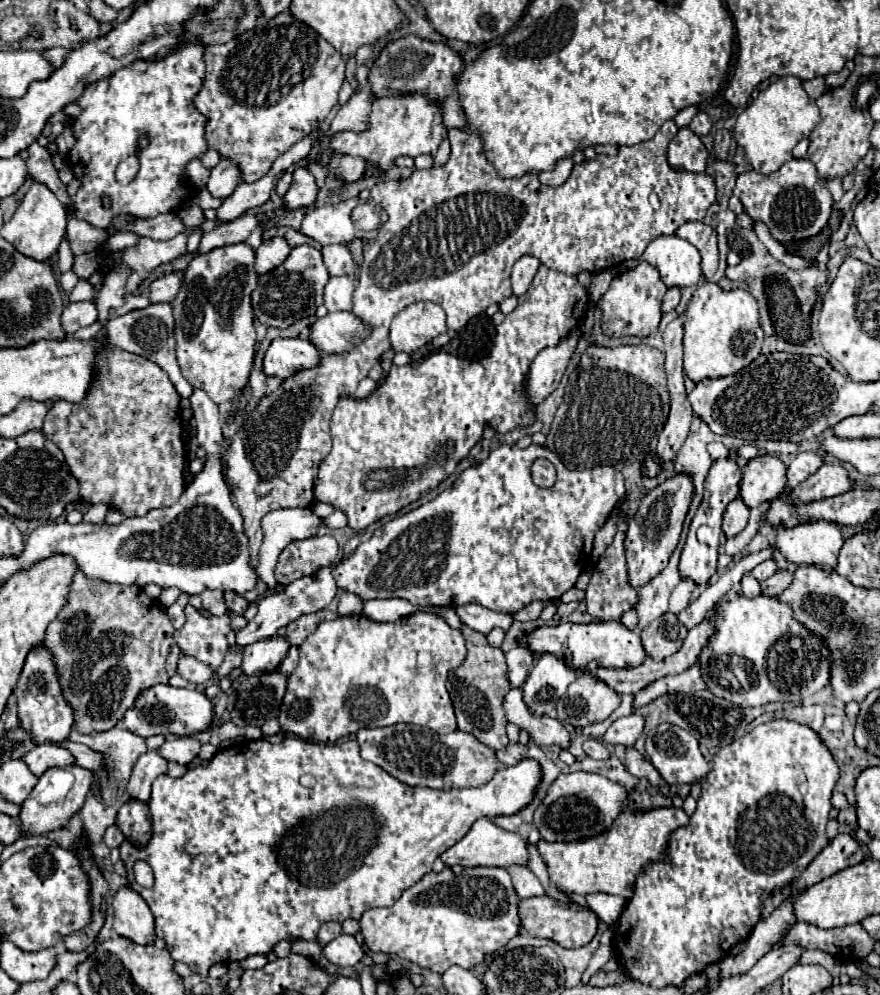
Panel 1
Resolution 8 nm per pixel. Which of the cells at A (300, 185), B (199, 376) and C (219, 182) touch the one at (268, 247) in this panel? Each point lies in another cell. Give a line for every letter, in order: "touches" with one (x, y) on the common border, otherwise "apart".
A: apart
B: touches (254, 264)
C: apart

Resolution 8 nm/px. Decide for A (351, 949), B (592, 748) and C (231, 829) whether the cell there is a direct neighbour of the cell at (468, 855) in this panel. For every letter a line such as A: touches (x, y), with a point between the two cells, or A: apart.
A: apart
B: apart
C: touches (463, 835)

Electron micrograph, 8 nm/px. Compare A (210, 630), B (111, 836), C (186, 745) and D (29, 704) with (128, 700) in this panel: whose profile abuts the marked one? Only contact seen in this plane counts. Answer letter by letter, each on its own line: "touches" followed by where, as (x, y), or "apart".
A: touches (173, 636)
B: apart
C: apart
D: touches (59, 684)

